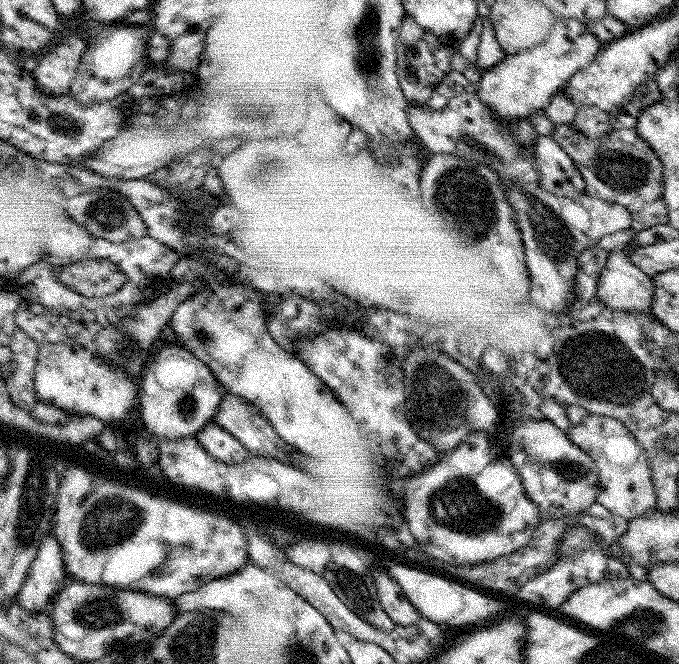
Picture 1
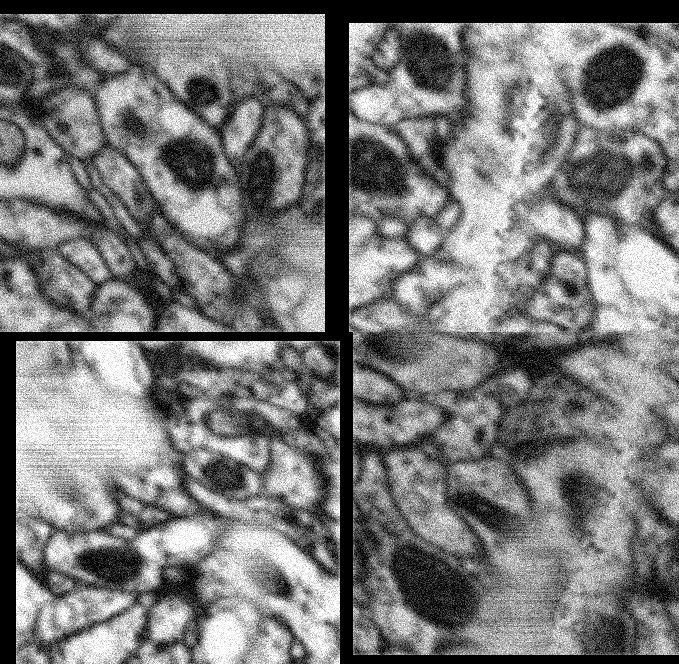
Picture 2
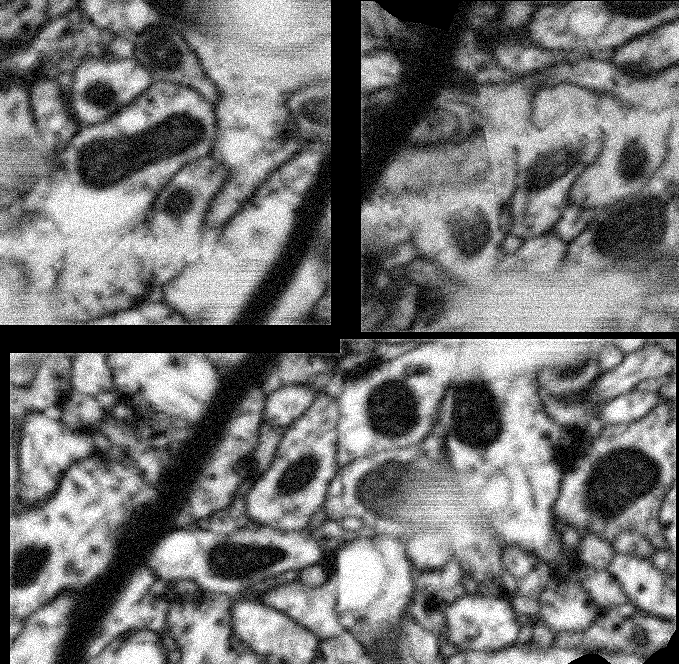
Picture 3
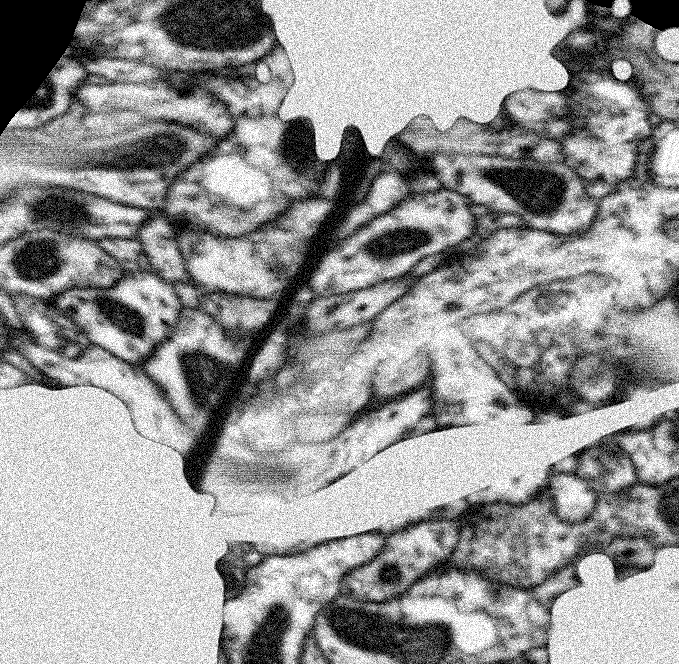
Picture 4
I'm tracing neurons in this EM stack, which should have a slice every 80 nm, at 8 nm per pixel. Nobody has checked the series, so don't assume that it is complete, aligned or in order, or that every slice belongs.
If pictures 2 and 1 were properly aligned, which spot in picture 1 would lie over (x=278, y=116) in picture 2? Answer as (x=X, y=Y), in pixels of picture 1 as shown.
(x=5, y=602)

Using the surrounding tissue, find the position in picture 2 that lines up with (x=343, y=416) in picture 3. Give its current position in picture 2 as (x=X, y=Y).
(x=660, y=84)

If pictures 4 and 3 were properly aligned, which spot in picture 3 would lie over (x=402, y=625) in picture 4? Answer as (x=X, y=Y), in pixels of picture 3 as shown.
(x=138, y=169)

